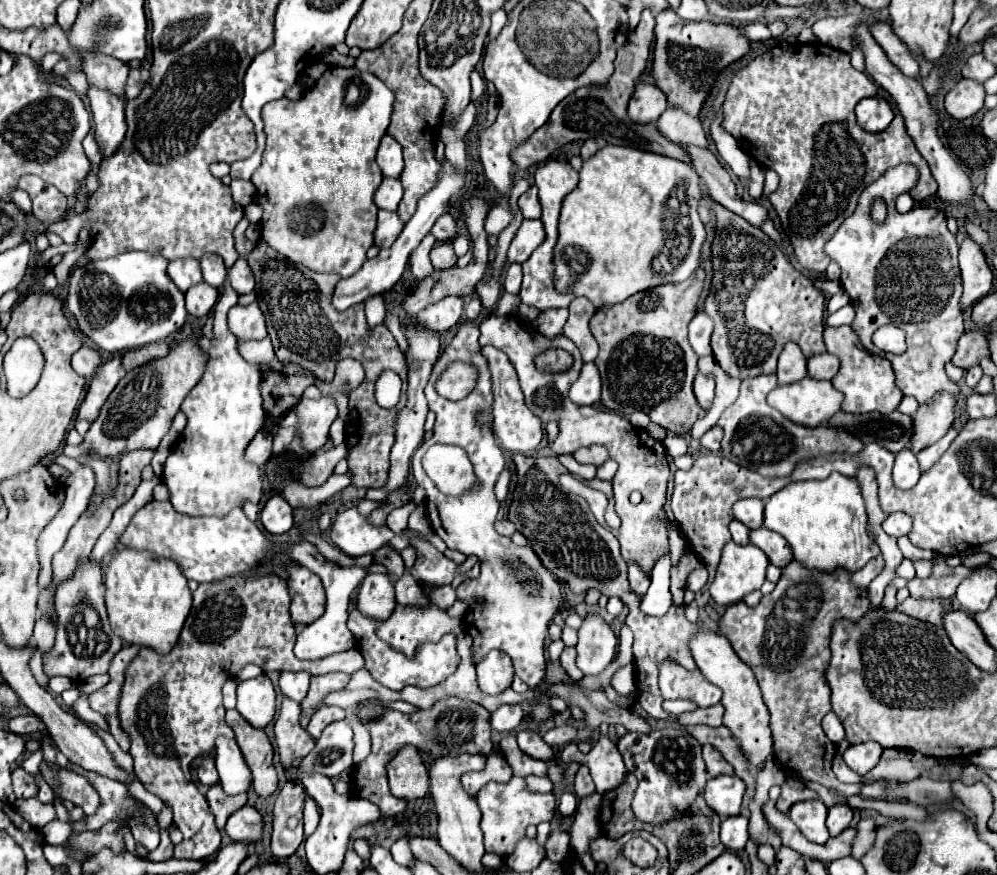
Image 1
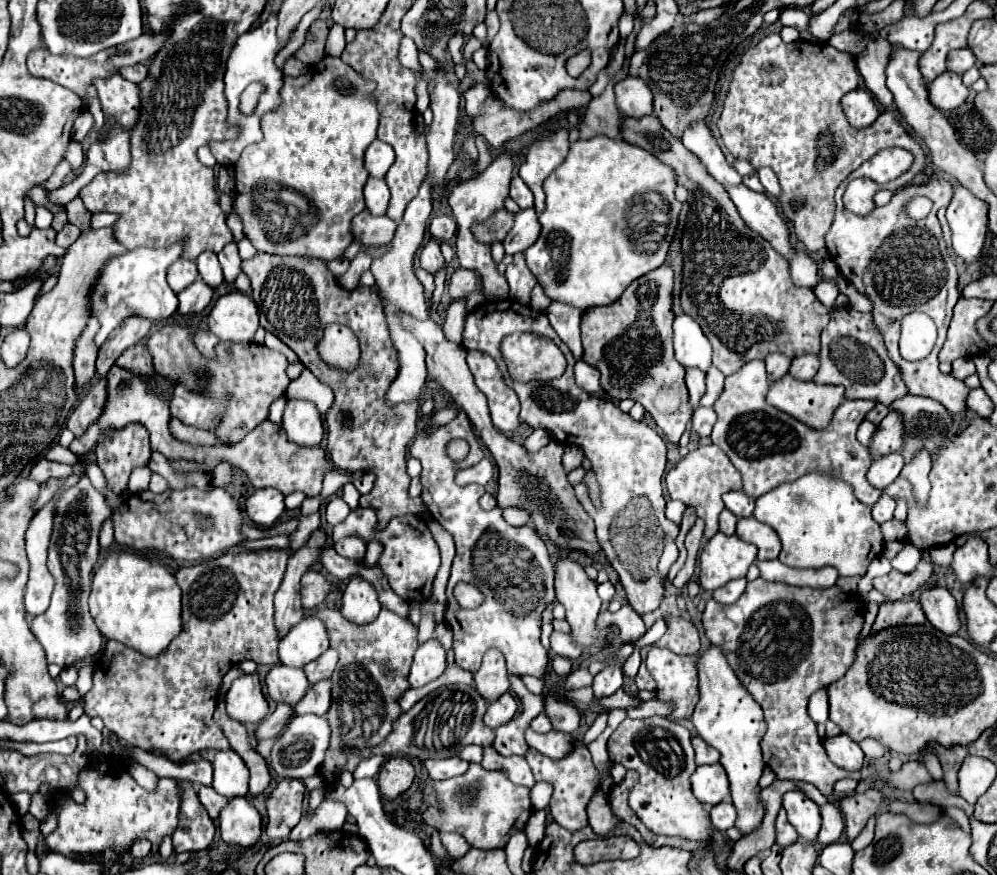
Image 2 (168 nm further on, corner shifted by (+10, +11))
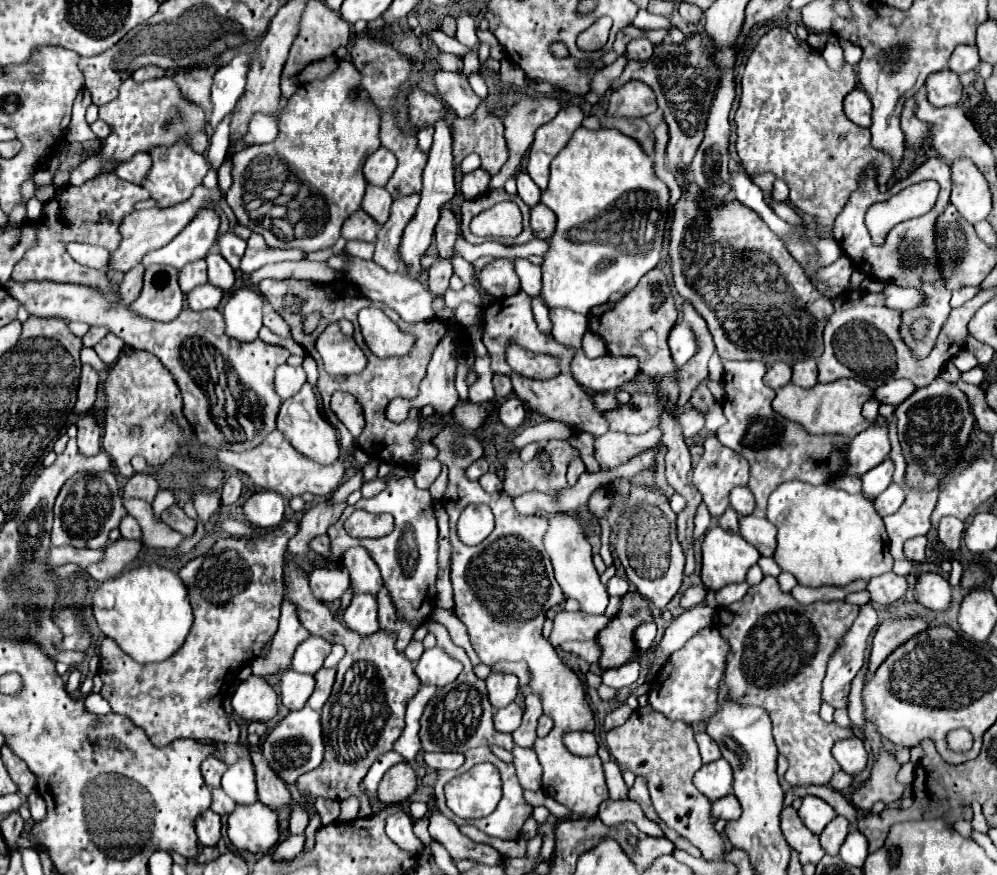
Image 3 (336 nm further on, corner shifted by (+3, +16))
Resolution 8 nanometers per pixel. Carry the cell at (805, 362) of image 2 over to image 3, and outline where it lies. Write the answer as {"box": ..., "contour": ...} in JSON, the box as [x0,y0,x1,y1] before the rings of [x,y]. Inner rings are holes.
{"box":[792,358,818,388],"contour":[[[812,358],[796,362],[792,366],[792,384],[796,384],[796,386],[812,388],[818,382],[816,376],[818,376],[818,368],[816,368],[816,360],[812,360]]]}

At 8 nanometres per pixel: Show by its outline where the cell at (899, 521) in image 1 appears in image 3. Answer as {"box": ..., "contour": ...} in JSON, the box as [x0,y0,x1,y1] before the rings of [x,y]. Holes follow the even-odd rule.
{"box":[874,482,906,518],"contour":[[[892,482],[882,494],[876,496],[874,508],[876,508],[876,512],[884,518],[884,516],[888,516],[888,514],[894,514],[894,512],[902,506],[904,496],[906,496],[906,488],[902,488],[902,486],[898,486],[898,484]]]}

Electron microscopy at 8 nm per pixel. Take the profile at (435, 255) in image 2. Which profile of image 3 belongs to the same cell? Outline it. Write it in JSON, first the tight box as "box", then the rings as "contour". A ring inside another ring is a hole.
{"box":[428,258,454,296],"contour":[[[440,258],[430,270],[428,270],[428,288],[430,288],[430,292],[432,294],[436,294],[436,296],[444,296],[444,292],[448,290],[448,280],[450,280],[450,276],[454,274],[454,270],[452,270],[452,264],[450,264],[450,260],[446,258]]]}

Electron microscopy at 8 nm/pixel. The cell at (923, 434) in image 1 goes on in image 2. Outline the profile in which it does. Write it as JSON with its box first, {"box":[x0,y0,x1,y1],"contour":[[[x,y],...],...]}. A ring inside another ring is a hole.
{"box":[869,411,903,459],"contour":[[[889,411],[889,415],[885,417],[885,421],[881,421],[881,425],[877,427],[875,435],[873,435],[873,449],[869,449],[873,453],[875,459],[881,459],[887,453],[893,451],[901,451],[903,447],[903,415],[899,411]]]}

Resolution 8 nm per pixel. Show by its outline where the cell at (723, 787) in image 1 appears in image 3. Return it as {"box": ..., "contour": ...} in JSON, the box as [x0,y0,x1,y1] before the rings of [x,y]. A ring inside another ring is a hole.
{"box":[694,758,732,802],"contour":[[[724,758],[710,762],[710,764],[704,764],[694,774],[694,786],[710,802],[730,794],[730,788],[732,788],[732,768],[730,768],[730,764]]]}

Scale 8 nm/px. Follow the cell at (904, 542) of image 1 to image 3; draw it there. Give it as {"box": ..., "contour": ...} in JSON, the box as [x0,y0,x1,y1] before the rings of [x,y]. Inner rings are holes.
{"box":[766,482,894,586],"contour":[[[784,482],[770,494],[766,518],[778,530],[778,546],[774,552],[774,560],[782,572],[794,574],[798,584],[802,586],[848,586],[856,580],[870,580],[892,570],[894,558],[884,558],[884,544],[888,544],[888,536],[884,530],[882,518],[876,514],[870,500],[862,494],[846,494],[844,490],[824,486],[810,486],[804,482]]]}

